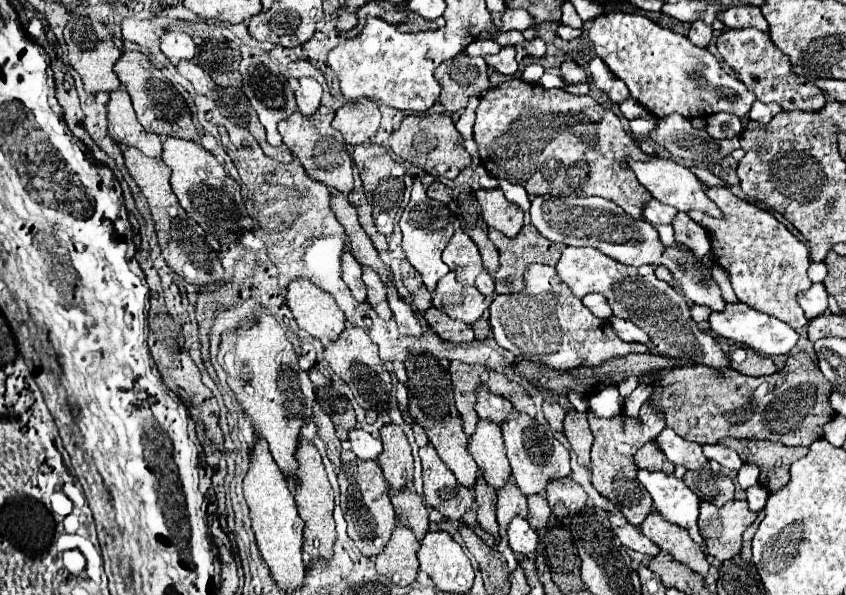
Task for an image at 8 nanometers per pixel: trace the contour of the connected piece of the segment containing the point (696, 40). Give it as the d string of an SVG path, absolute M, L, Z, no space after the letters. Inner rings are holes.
M693 22L691 24L691 30L689 30L689 40L693 40L693 44L697 44L697 46L707 46L709 44L709 40L711 40L711 32L713 32L713 28L711 26L707 26L705 22Z

